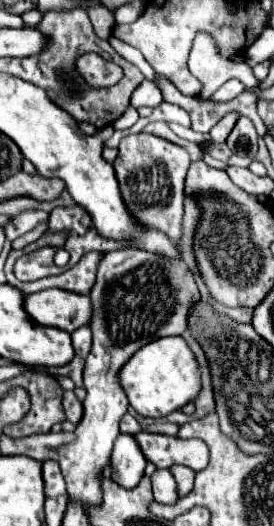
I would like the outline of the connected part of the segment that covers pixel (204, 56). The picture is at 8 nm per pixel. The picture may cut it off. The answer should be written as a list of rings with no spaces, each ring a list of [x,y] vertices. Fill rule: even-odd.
[[[199,32],[195,36],[191,56],[189,56],[189,70],[203,84],[199,94],[201,100],[211,98],[215,90],[231,78],[241,80],[247,88],[257,86],[257,80],[251,68],[245,62],[235,64],[235,62],[229,62],[225,56],[221,56],[219,46],[213,40],[213,36],[209,36],[209,32]]]

